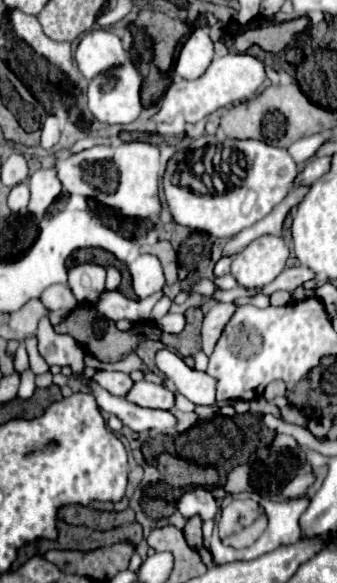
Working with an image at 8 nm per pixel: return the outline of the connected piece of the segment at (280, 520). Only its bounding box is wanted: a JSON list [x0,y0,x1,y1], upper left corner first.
[210,497,308,565]

